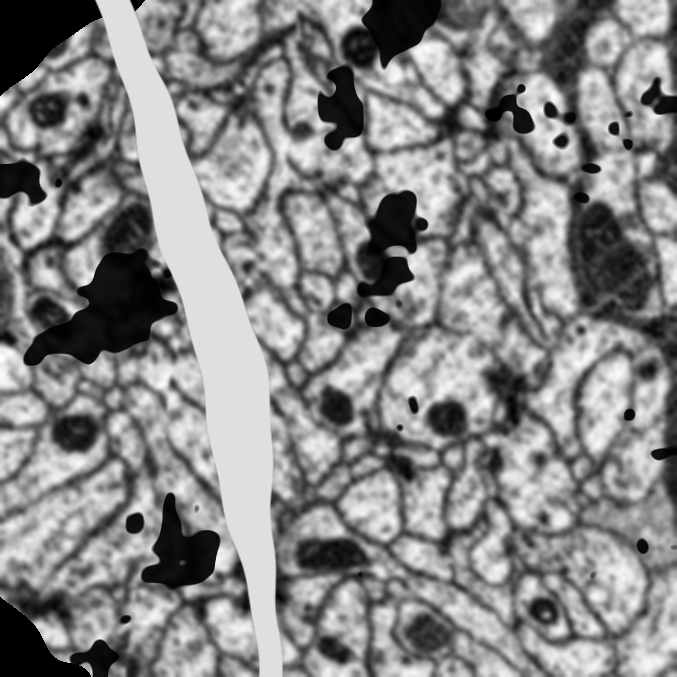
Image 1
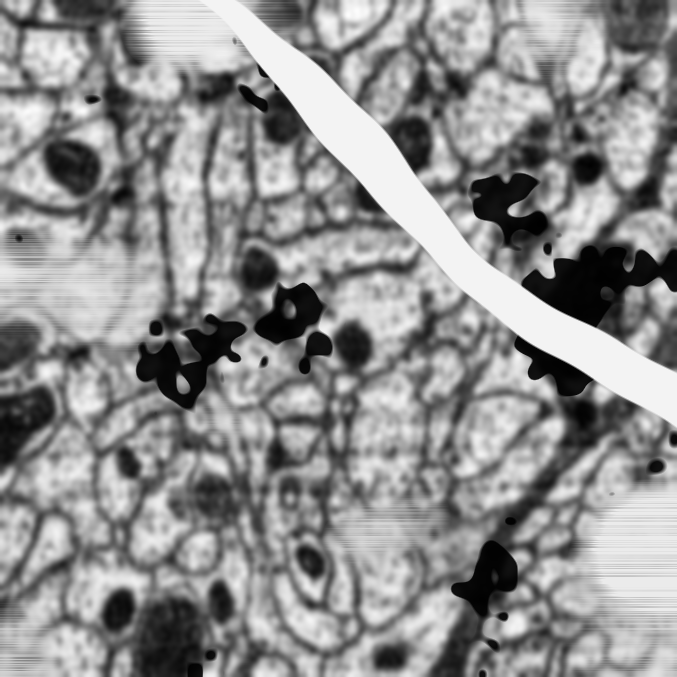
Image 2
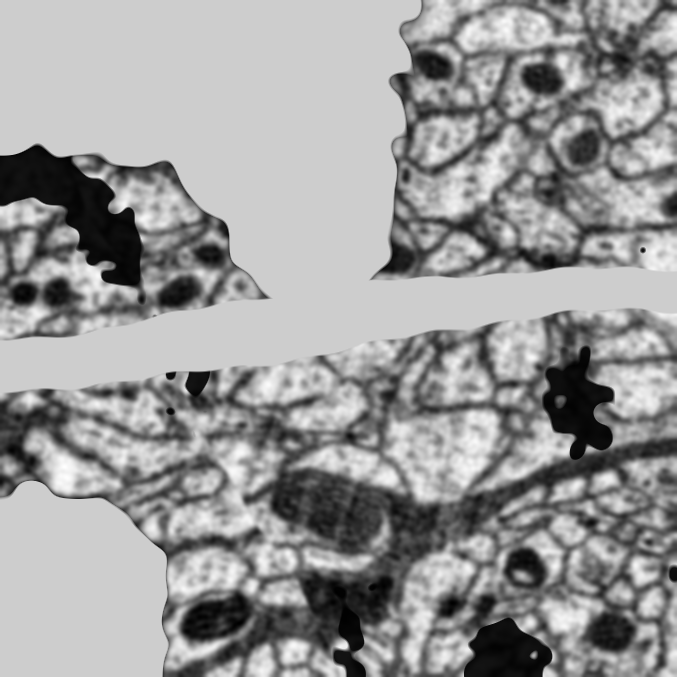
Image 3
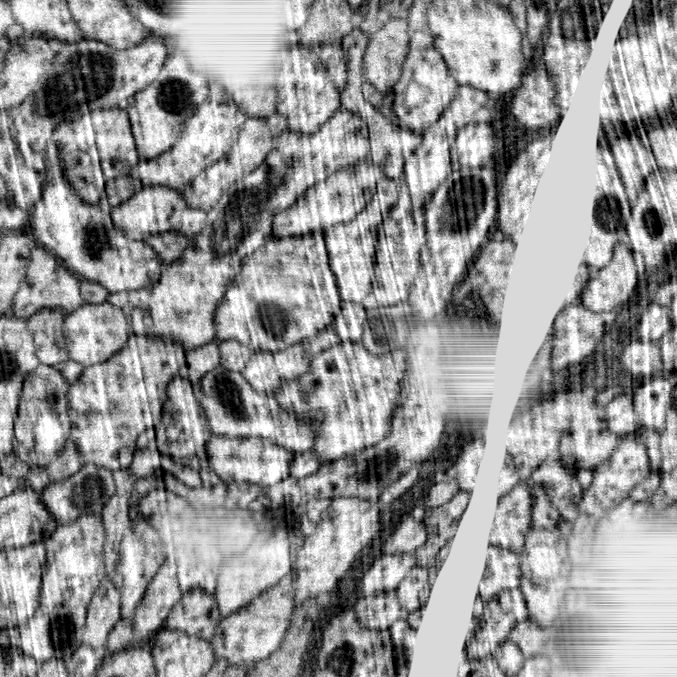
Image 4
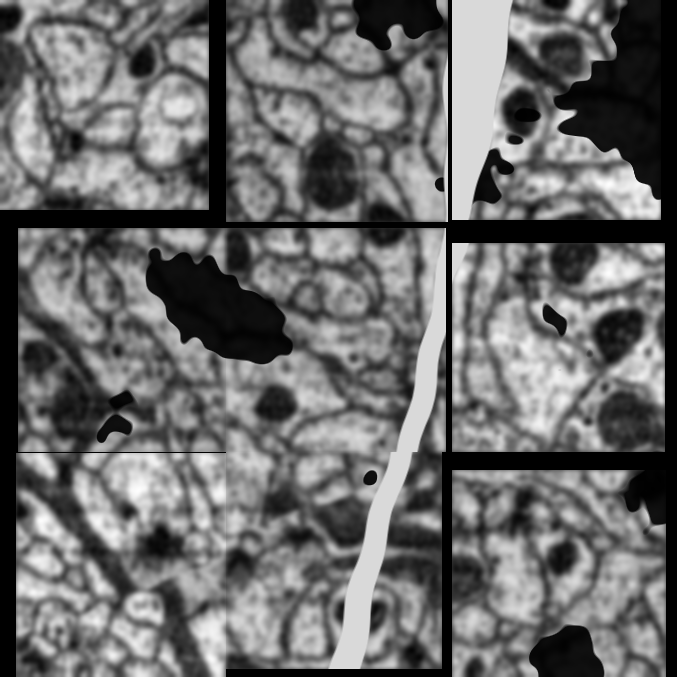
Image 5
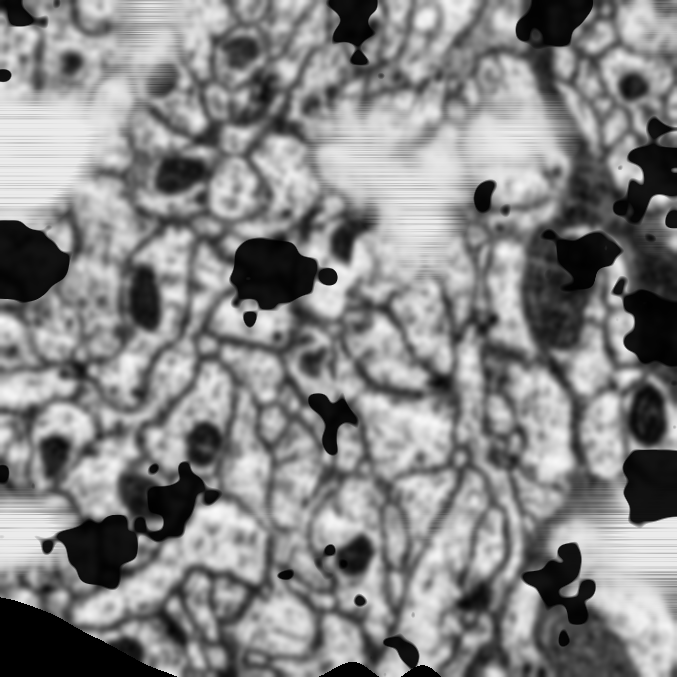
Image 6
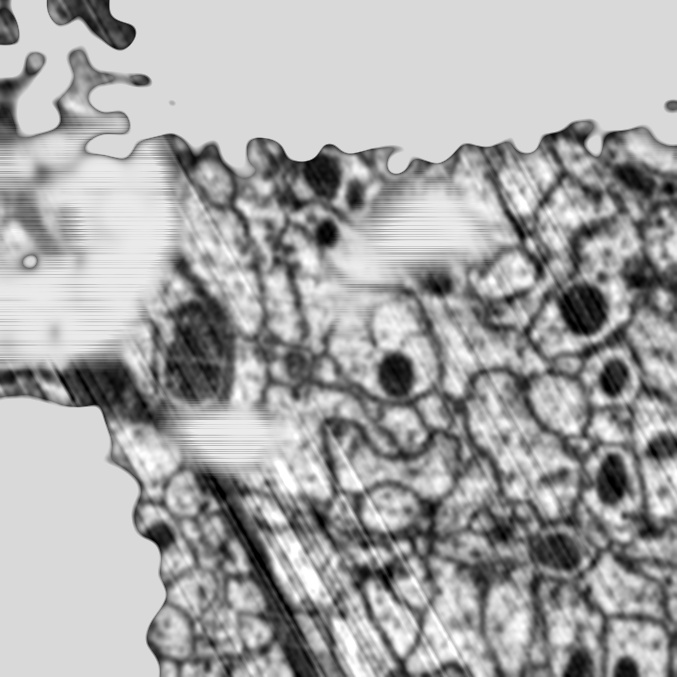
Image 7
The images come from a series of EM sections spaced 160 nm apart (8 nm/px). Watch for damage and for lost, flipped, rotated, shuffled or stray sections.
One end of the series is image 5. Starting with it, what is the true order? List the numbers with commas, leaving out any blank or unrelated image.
5, 2, 1, 6, 3, 7, 4

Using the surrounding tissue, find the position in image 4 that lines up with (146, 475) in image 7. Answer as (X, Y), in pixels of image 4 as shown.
(544, 461)

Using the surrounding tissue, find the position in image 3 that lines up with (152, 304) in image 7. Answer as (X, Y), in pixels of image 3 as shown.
(280, 528)

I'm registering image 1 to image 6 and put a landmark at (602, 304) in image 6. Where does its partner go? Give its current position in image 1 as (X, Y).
(640, 240)

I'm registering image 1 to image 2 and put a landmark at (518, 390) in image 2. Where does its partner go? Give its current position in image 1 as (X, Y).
(609, 341)

